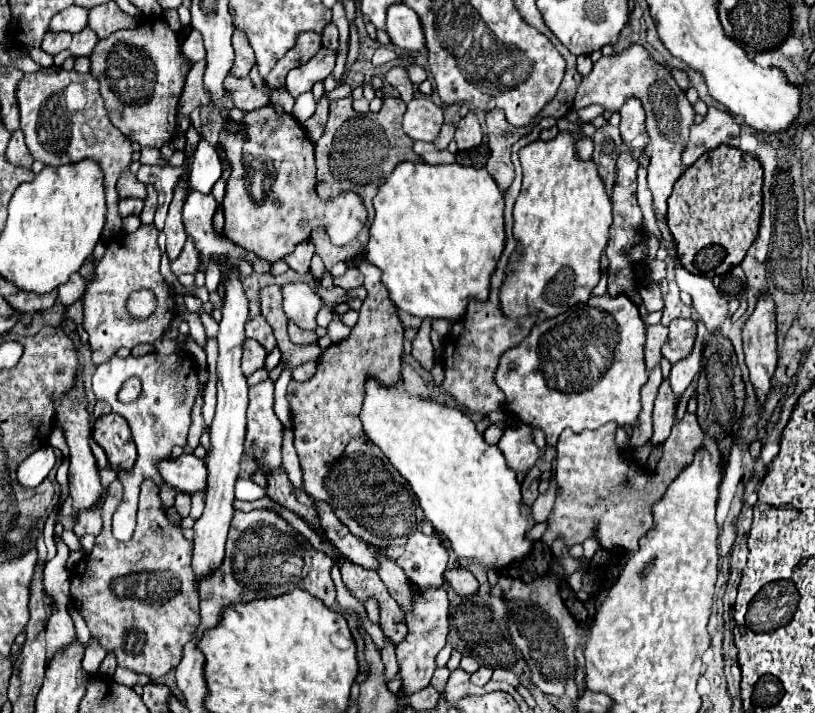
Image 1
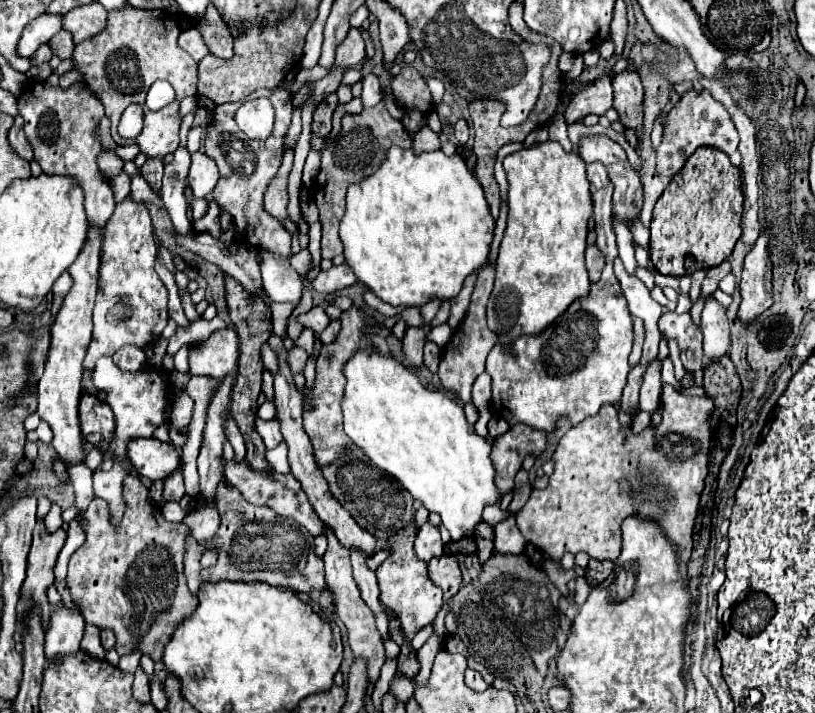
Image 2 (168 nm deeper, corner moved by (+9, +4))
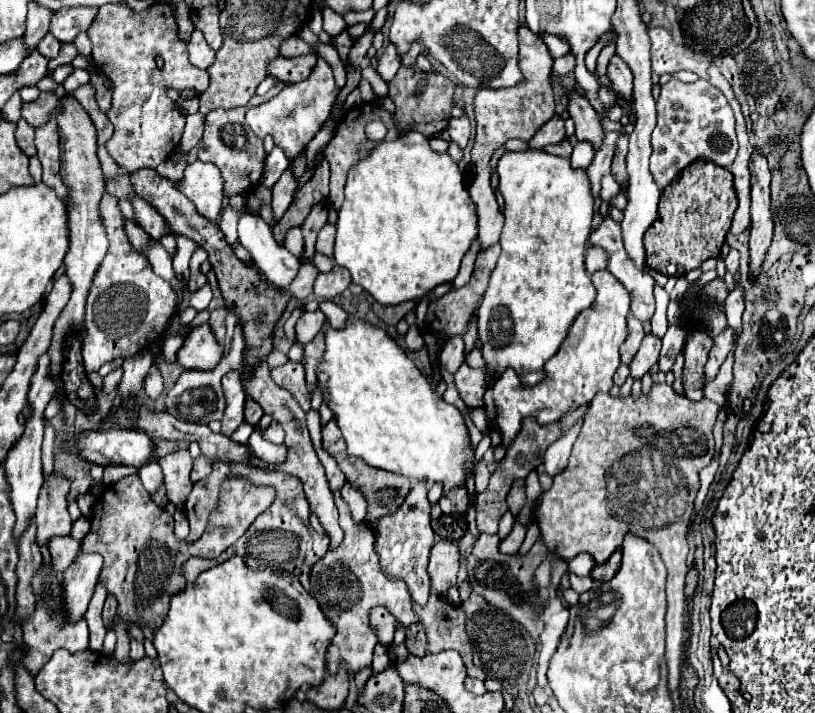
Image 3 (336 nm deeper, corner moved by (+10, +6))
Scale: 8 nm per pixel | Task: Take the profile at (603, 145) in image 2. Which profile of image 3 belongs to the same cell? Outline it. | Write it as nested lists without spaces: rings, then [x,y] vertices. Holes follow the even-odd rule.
[[[569,94],[569,108],[567,110],[575,122],[577,140],[587,140],[599,150],[605,132],[601,128],[599,116],[593,110],[593,106],[589,104],[589,100],[585,96],[579,96],[579,94]]]

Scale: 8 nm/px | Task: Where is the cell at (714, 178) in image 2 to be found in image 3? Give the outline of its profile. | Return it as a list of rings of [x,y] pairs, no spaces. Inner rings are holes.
[[[705,160],[689,164],[679,178],[663,190],[659,216],[645,232],[647,268],[667,274],[667,266],[675,264],[677,274],[687,274],[689,270],[699,268],[707,258],[717,258],[735,210],[737,198],[731,172]]]

